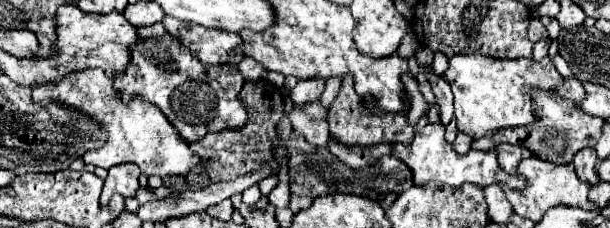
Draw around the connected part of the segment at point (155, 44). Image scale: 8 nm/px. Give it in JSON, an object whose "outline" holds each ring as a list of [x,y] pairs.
{"outline":[[[140,37],[140,41],[130,49],[130,63],[126,73],[114,79],[124,101],[132,95],[140,95],[160,107],[166,119],[180,131],[182,139],[188,143],[200,141],[208,133],[224,129],[242,129],[248,121],[244,103],[240,103],[240,87],[244,83],[238,65],[204,65],[174,37]]]}

